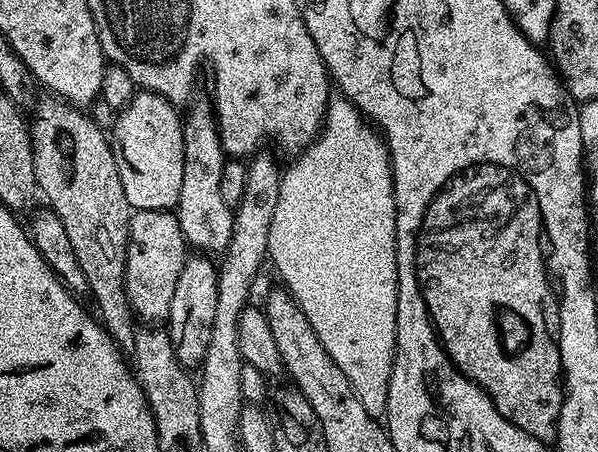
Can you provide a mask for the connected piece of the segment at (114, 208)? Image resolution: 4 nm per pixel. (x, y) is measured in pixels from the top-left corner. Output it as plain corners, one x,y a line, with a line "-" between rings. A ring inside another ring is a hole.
46,95
35,107
34,121
32,117
29,122
30,143
34,147
34,179
41,196
42,193
46,196
45,204
60,219
60,223
64,223
64,231
68,231
72,251
76,251
76,259
80,259
80,271
84,271
89,296
94,296
93,308
101,325
118,344
122,354
132,355
136,351
136,318
126,303
126,252
132,210
124,195
124,183
118,174
111,142
86,113
89,112
75,111
53,95

